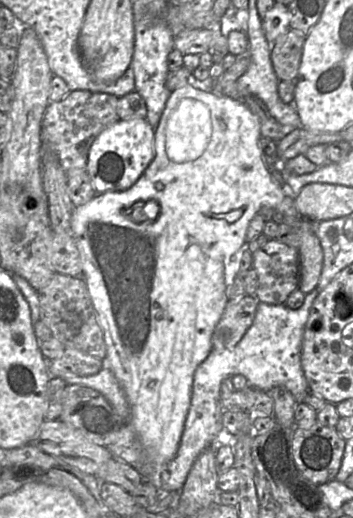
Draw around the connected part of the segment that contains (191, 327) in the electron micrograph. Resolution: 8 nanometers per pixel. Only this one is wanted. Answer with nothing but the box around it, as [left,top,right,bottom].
[70,83,302,473]

